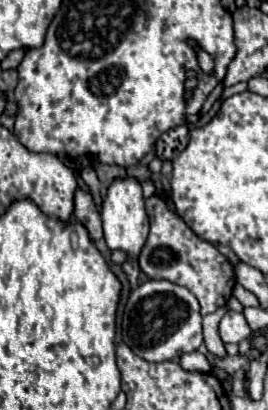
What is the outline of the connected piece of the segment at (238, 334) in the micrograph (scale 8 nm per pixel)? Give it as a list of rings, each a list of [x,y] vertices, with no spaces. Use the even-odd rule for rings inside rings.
[[[228,310],[224,314],[224,318],[220,320],[218,332],[220,332],[222,342],[236,342],[236,344],[252,334],[244,314],[242,312],[232,312],[232,310]]]

